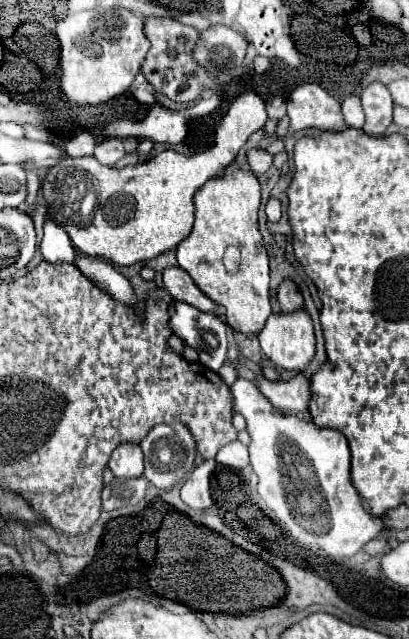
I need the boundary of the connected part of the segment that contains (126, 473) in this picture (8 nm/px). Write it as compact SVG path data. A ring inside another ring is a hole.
M124 443L118 445L112 453L112 459L108 463L112 469L114 477L120 479L130 479L130 477L140 477L142 475L142 449L140 445L134 443Z

